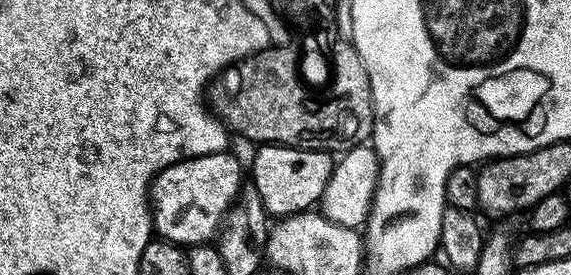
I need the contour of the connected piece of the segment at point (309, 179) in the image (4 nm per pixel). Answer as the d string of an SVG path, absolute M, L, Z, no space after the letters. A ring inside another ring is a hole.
M262 145L253 158L252 189L259 192L265 213L273 220L284 220L294 214L312 211L325 197L325 189L333 175L335 158L323 150L296 150L290 146Z

